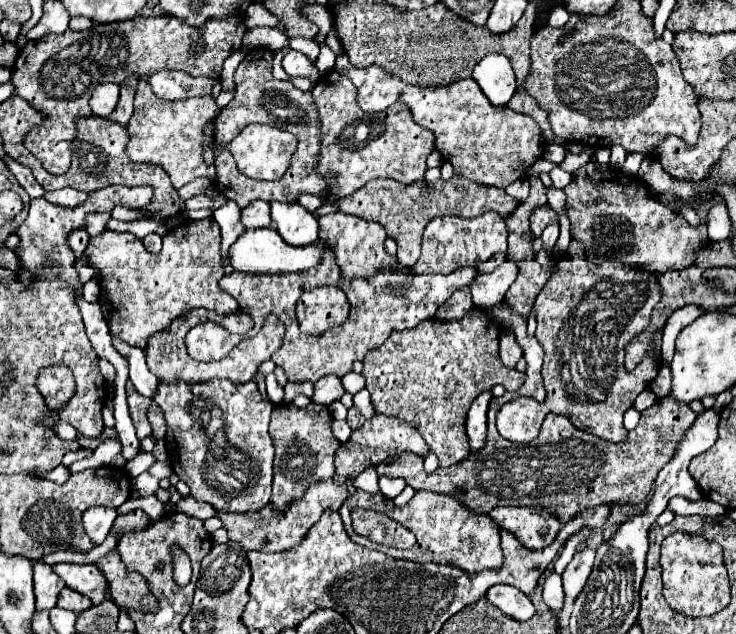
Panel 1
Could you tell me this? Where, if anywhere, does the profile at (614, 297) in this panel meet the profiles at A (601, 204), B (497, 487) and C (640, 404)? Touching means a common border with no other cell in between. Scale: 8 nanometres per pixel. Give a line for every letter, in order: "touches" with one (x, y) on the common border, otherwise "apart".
A: touches (611, 259)
B: touches (547, 414)
C: touches (638, 395)

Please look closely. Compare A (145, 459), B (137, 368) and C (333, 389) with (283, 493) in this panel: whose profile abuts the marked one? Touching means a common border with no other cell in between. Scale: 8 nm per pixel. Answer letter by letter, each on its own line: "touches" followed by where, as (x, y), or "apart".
A: apart
B: apart
C: touches (319, 403)

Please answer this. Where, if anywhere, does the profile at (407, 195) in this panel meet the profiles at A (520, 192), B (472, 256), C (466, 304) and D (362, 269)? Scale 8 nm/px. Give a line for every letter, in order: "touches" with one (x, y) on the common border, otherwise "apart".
A: touches (511, 196)
B: touches (468, 217)
C: apart
D: touches (365, 219)

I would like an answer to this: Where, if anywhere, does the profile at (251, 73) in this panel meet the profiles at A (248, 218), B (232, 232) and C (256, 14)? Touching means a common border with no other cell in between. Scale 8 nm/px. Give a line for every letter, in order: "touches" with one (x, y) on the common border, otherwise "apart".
A: touches (256, 200)
B: touches (236, 204)
C: apart

